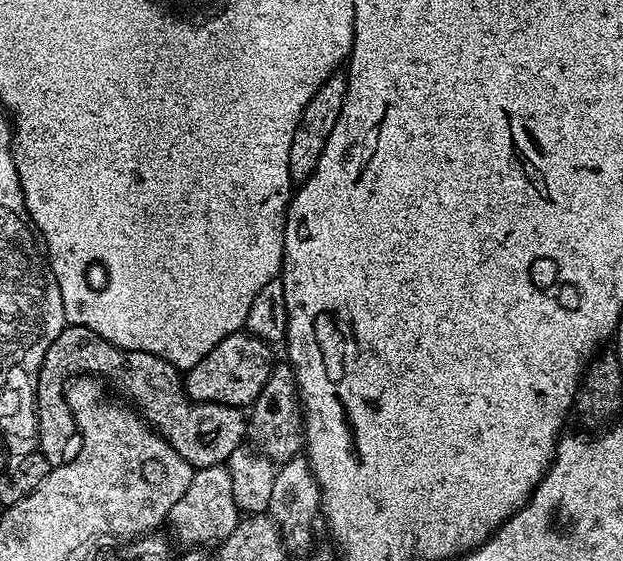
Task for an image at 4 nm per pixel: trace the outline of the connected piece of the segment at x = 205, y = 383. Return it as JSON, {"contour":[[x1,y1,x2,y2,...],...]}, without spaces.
{"contour":[[248,333,228,335,215,345,215,349,211,349,211,353,207,353,207,357,203,357,203,361,199,361,199,365,184,372,185,392,196,403,222,403,248,408,257,400,259,393,263,393,275,366,275,359,269,356,269,351,270,344]]}

